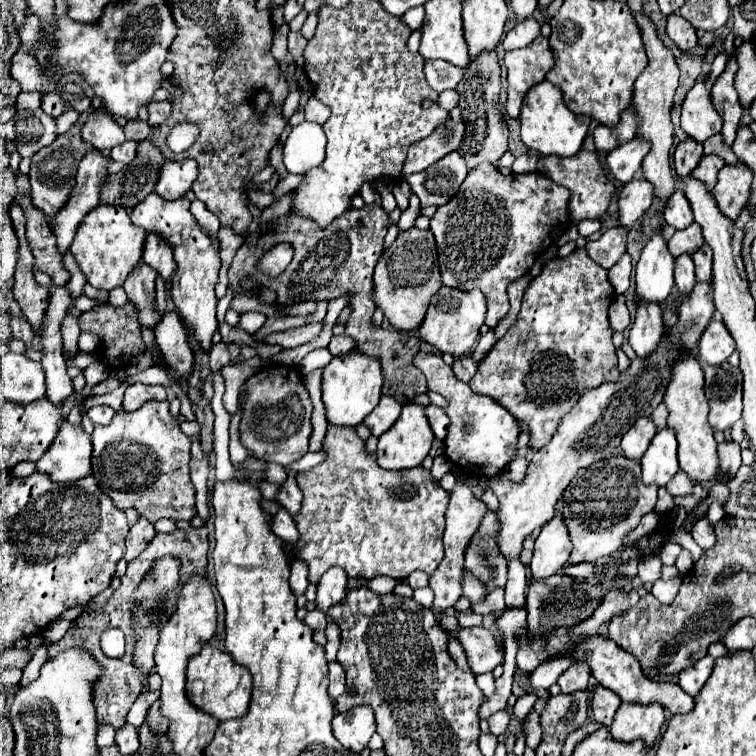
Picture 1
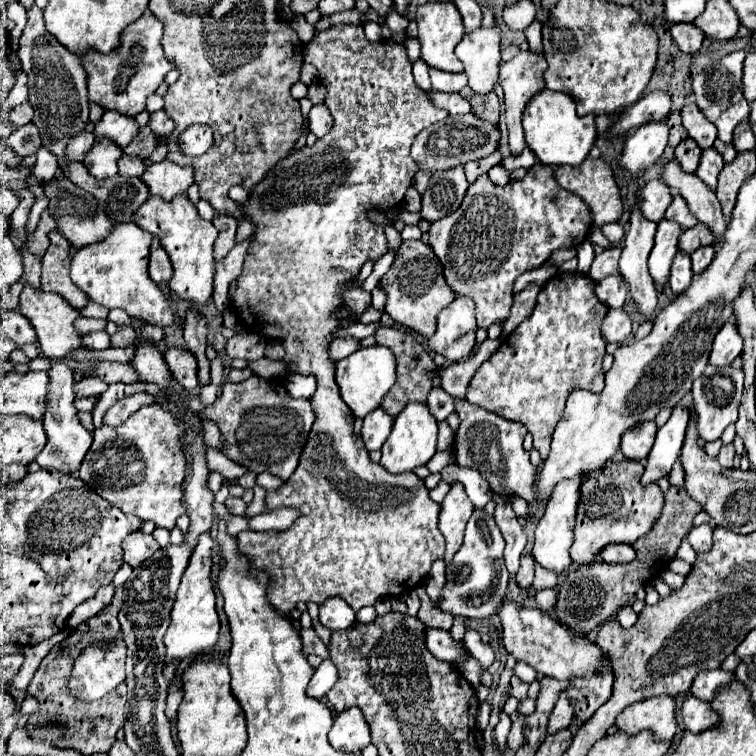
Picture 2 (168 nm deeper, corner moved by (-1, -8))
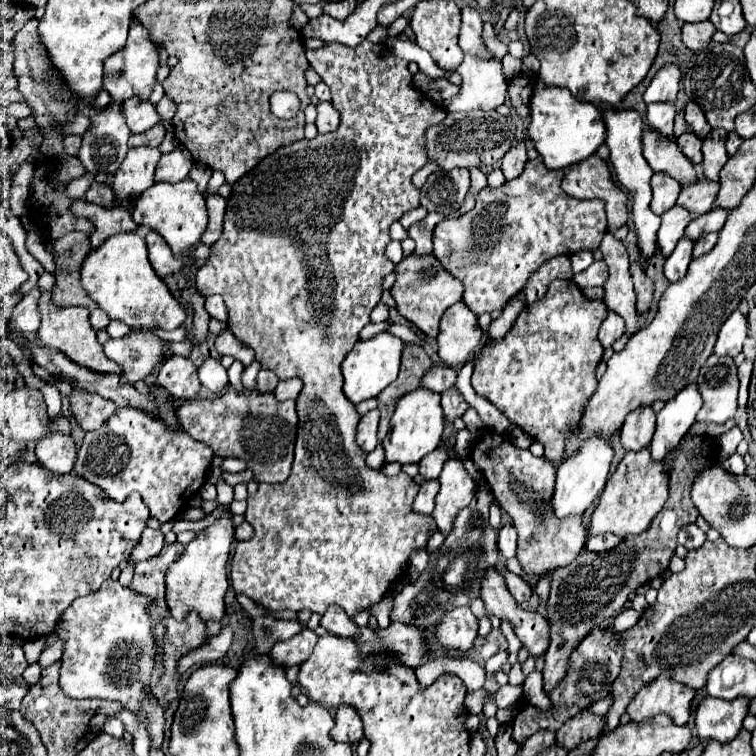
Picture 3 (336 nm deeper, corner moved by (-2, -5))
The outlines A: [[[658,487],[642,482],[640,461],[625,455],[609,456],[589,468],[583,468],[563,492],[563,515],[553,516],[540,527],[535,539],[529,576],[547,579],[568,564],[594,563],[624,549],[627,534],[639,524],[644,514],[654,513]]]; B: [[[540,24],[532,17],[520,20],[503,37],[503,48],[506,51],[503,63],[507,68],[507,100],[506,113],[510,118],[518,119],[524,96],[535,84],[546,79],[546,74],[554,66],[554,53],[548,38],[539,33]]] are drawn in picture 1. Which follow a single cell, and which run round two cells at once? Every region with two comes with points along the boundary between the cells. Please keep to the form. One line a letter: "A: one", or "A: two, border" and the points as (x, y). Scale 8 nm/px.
A: two, border (562, 515), (571, 541), (568, 563)
B: two, border (539, 35), (526, 45), (506, 52)

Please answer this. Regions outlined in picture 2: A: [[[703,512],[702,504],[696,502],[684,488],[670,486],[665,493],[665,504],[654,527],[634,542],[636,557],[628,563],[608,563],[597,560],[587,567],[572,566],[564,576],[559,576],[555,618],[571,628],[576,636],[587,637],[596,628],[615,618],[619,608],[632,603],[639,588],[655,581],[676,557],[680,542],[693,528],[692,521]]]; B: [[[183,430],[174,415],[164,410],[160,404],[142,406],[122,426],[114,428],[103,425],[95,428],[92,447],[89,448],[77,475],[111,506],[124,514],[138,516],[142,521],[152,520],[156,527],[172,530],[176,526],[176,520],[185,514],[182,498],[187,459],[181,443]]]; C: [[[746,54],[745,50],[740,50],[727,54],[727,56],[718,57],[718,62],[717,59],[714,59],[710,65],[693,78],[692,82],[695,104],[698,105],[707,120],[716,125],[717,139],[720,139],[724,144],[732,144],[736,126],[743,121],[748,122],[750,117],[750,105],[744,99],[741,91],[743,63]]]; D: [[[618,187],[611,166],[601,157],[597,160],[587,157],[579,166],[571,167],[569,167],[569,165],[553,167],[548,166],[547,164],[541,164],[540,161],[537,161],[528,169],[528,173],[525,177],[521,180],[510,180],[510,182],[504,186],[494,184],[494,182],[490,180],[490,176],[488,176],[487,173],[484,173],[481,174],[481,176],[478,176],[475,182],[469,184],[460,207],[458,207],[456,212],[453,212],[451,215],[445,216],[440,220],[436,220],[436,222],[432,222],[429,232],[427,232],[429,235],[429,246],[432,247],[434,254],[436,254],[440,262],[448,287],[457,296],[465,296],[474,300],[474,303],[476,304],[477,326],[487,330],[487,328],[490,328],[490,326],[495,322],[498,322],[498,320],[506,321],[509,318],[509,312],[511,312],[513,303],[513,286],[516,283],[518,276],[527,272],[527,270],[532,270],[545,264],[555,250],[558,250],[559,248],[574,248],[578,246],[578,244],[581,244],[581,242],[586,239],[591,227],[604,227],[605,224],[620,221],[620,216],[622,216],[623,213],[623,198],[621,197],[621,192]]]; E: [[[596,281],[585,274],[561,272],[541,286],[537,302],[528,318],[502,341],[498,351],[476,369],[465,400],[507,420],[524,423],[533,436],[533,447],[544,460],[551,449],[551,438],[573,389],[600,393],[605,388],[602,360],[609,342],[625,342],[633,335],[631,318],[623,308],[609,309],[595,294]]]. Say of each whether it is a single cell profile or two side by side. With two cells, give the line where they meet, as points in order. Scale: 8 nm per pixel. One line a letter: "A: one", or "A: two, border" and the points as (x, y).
A: one
B: one
C: one
D: two, border (555, 167), (552, 174), (555, 181), (579, 197), (589, 212), (591, 226)
E: two, border (609, 309), (603, 317), (600, 326), (601, 335), (606, 343)

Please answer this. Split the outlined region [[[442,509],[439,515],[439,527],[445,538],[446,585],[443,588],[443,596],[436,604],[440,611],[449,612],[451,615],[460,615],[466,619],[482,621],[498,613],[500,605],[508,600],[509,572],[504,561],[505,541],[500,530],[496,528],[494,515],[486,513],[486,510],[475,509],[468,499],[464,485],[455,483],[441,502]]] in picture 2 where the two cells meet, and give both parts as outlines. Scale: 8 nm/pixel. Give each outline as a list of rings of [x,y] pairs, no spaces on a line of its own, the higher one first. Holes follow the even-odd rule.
[[[455,483],[441,502],[439,527],[445,538],[446,565],[452,564],[456,551],[461,548],[466,525],[470,521],[475,506],[468,499],[464,485]]]
[[[474,509],[464,533],[463,544],[456,551],[452,564],[446,566],[446,585],[443,588],[443,596],[436,604],[440,611],[449,612],[451,615],[460,615],[466,619],[482,621],[498,613],[500,605],[508,600],[509,572],[504,561],[505,541],[500,530],[496,528],[494,515],[486,513],[483,509]]]

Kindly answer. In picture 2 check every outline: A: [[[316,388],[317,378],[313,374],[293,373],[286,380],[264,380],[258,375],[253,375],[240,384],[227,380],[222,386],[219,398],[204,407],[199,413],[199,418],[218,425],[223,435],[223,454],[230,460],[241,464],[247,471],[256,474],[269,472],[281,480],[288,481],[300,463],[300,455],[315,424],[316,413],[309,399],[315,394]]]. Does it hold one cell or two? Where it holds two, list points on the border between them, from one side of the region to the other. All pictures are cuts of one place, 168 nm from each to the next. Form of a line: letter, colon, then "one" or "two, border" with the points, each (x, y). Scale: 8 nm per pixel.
A: two, border (285, 380), (285, 389), (292, 396), (309, 398)

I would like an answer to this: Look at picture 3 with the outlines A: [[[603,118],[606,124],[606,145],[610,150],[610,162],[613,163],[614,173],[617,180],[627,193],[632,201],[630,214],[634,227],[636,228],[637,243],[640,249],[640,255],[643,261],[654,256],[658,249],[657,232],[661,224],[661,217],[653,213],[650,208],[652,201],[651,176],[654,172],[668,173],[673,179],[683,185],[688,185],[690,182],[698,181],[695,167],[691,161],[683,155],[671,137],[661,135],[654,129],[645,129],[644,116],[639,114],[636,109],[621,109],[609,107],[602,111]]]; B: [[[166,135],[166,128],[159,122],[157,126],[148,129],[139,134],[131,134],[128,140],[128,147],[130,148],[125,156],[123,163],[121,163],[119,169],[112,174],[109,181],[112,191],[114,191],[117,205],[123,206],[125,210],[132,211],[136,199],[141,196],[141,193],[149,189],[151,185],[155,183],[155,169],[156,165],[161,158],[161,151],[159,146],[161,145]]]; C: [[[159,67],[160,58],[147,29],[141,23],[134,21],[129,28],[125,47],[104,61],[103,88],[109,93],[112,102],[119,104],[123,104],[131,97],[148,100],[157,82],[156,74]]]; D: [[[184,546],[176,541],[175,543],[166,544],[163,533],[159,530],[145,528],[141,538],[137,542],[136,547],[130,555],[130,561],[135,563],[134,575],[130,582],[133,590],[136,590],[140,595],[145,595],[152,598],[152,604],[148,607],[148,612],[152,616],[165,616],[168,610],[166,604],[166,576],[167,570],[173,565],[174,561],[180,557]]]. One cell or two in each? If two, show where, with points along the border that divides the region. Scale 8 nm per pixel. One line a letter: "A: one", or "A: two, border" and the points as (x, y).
A: two, border (644, 128), (641, 134), (641, 152), (646, 162), (654, 171)
B: two, border (130, 148), (142, 145), (158, 148)
C: one
D: two, border (166, 544), (155, 556), (140, 560), (135, 564)

